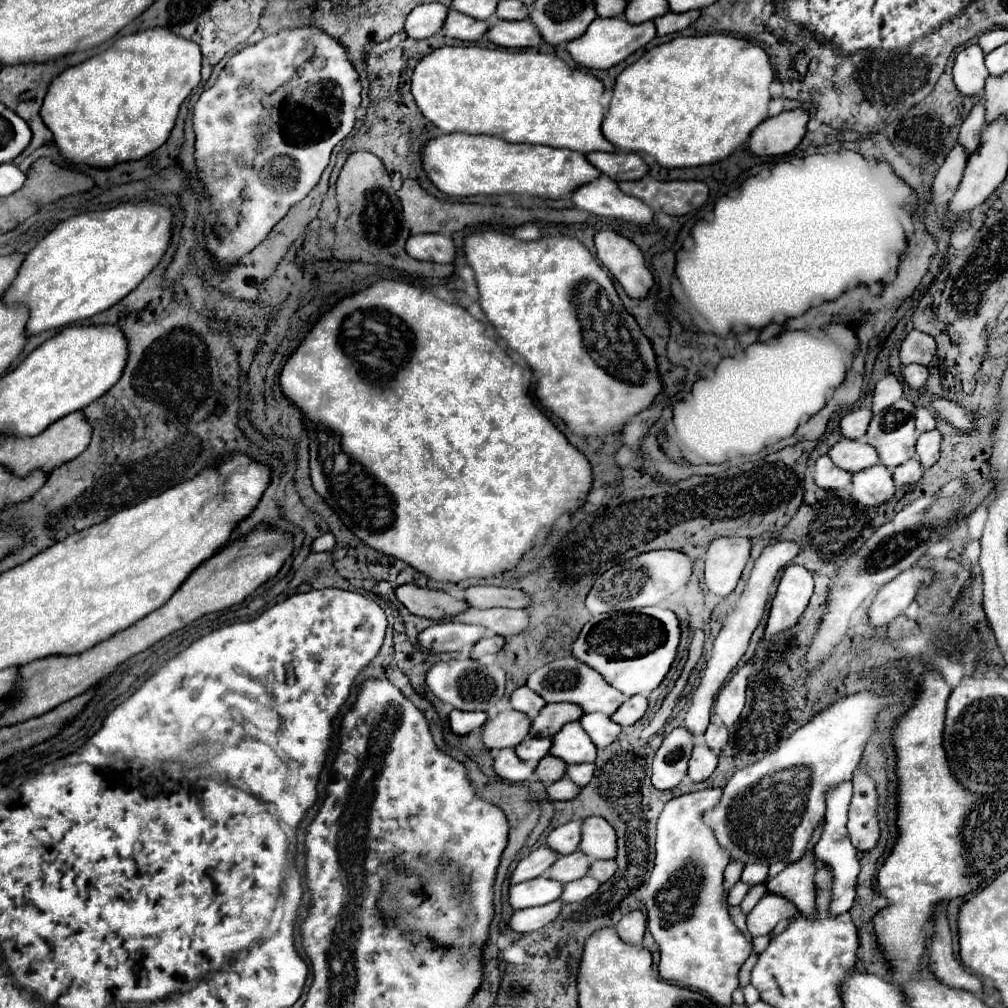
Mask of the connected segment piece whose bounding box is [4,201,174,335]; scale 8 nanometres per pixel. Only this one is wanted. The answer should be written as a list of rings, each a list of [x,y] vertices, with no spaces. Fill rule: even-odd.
[[[152,201],[120,203],[102,211],[78,213],[58,223],[42,241],[38,241],[38,245],[26,255],[26,263],[18,271],[14,283],[8,287],[8,293],[4,293],[4,299],[6,303],[24,303],[30,307],[30,321],[26,325],[30,335],[90,319],[92,315],[102,313],[114,303],[122,301],[152,273],[152,269],[162,261],[166,249],[170,247],[172,221],[172,211],[166,205]]]

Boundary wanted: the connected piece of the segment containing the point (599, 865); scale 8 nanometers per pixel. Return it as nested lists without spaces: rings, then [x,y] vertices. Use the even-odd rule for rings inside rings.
[[[594,861],[590,867],[590,875],[600,883],[606,883],[616,873],[616,869],[618,869],[616,861]]]

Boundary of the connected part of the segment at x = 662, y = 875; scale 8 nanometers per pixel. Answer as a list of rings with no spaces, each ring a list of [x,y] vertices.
[[[704,789],[688,795],[670,799],[658,819],[656,831],[656,861],[650,875],[646,891],[648,909],[648,929],[660,947],[660,967],[658,973],[666,981],[676,981],[680,987],[694,989],[704,997],[720,1003],[732,1005],[732,991],[738,987],[738,971],[752,951],[752,945],[736,929],[728,913],[728,895],[724,889],[724,867],[730,861],[730,853],[716,843],[712,827],[704,821],[704,813],[720,803],[722,789]]]

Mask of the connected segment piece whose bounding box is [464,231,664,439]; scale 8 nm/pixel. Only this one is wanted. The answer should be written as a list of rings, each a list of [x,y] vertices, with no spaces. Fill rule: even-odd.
[[[478,231],[464,239],[464,251],[476,273],[480,307],[488,321],[508,347],[518,351],[534,373],[540,373],[538,401],[558,415],[572,433],[584,439],[618,435],[632,417],[646,411],[662,393],[664,383],[650,339],[624,309],[608,269],[578,239],[544,237],[524,243],[500,231]]]

